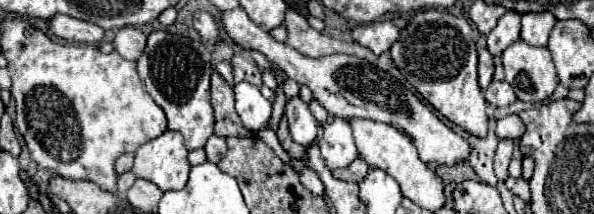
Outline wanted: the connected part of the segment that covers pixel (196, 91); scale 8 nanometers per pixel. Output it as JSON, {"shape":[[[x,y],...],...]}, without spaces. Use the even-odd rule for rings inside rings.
{"shape":[[[155,31],[149,35],[147,47],[137,59],[137,71],[147,87],[147,93],[165,111],[169,129],[179,131],[185,137],[185,147],[189,151],[205,147],[215,125],[209,91],[209,79],[213,71],[209,49],[201,41],[191,41],[167,31]]]}

